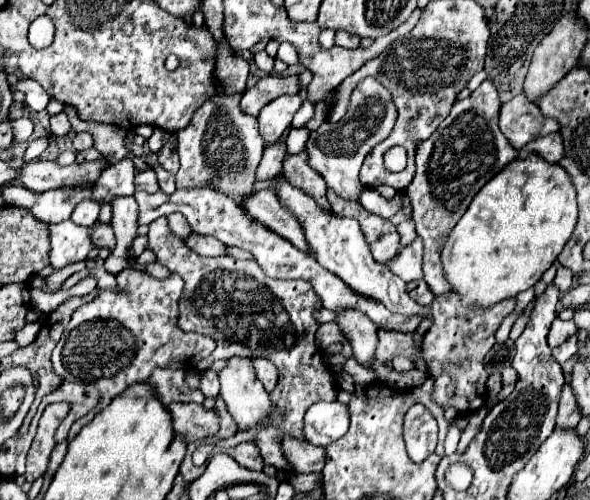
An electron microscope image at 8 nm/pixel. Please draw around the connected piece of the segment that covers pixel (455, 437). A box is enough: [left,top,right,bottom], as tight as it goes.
[444,421,461,456]

